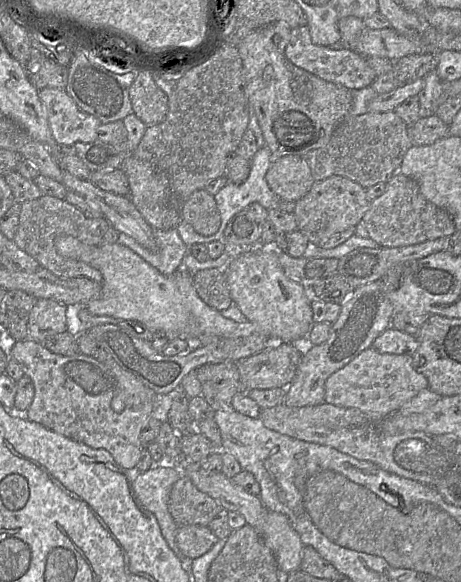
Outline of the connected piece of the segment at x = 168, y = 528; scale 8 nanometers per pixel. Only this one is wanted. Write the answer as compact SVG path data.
M153 466L149 470L140 472L133 482L133 488L137 498L145 508L154 514L163 537L173 552L180 558L181 562L182 556L184 555L180 552L176 542L176 530L178 526L169 513L168 500L173 485L182 475L183 474L176 466Z

